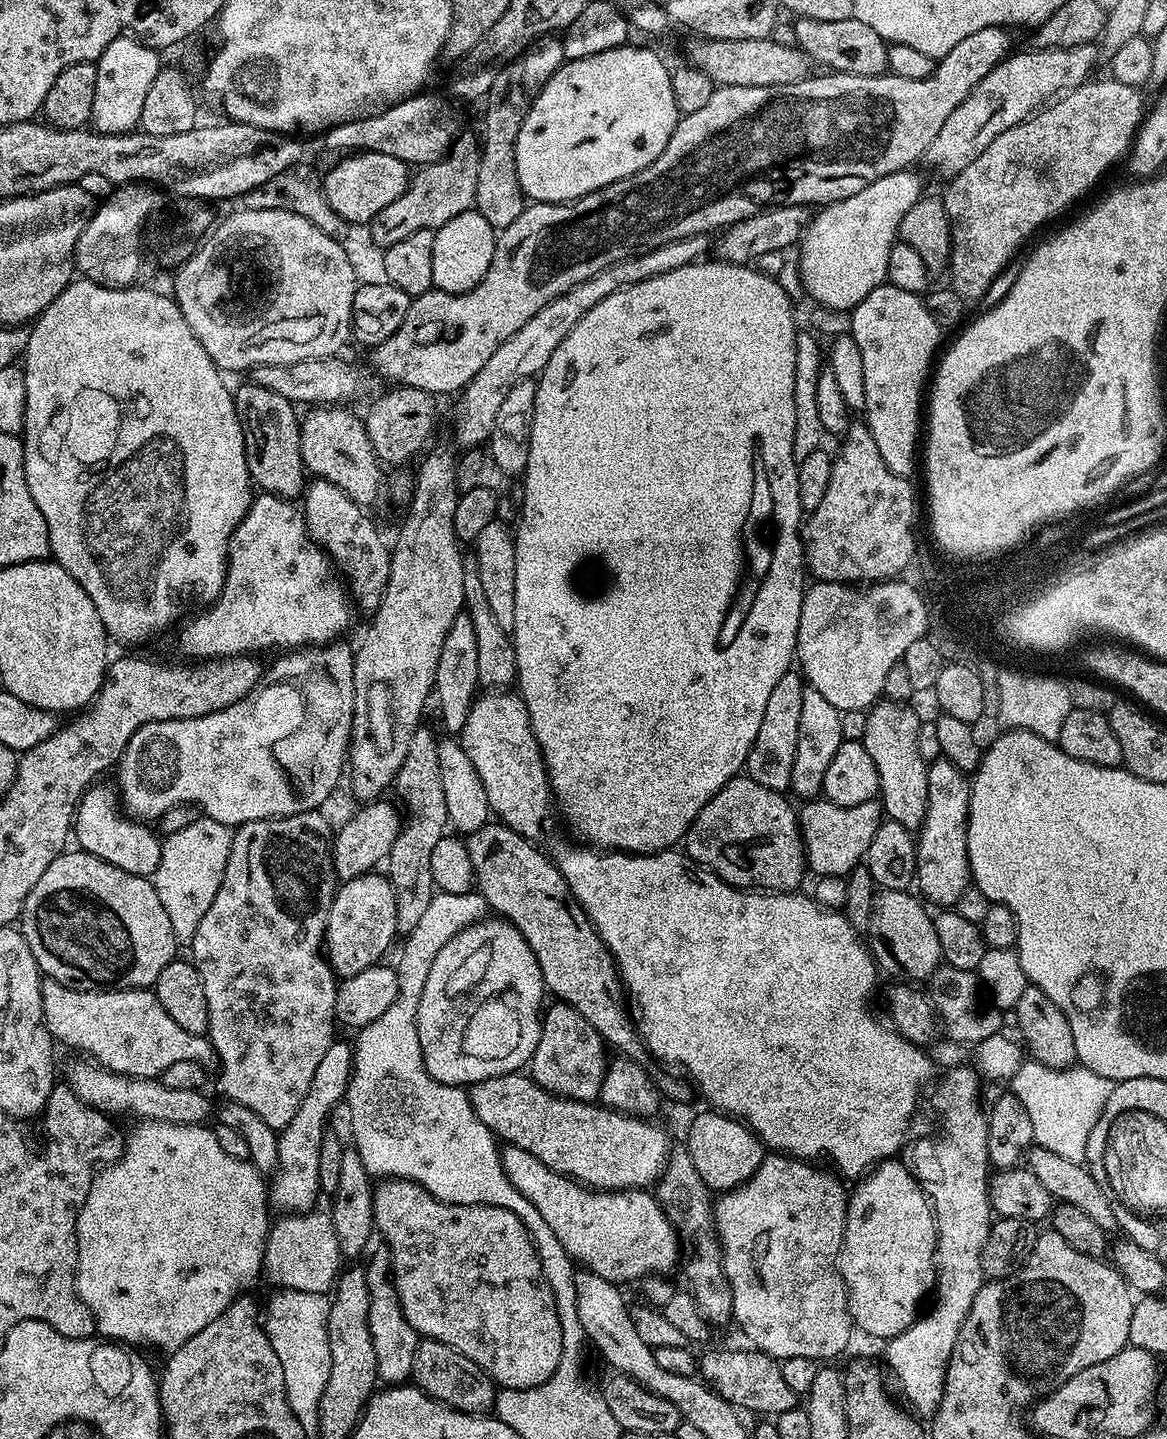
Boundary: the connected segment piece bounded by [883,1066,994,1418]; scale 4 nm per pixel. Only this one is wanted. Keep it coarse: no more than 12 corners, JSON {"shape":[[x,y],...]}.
{"shape":[[972,1066],[932,1096],[906,1157],[936,1216],[932,1309],[883,1345],[920,1418],[986,1283],[988,1112]]}

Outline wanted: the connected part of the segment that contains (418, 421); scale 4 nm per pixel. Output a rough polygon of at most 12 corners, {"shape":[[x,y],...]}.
{"shape":[[382,393],[363,417],[384,466],[408,464],[429,447],[433,393]]}

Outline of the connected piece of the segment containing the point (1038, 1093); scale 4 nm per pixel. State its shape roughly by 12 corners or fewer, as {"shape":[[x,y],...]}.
{"shape":[[1028,1058],[1010,1079],[1039,1147],[1084,1164],[1113,1083]]}

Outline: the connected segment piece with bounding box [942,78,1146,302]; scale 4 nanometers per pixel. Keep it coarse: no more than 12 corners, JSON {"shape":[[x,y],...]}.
{"shape":[[1105,78],[1010,126],[942,192],[950,286],[1118,165],[1144,92]]}

